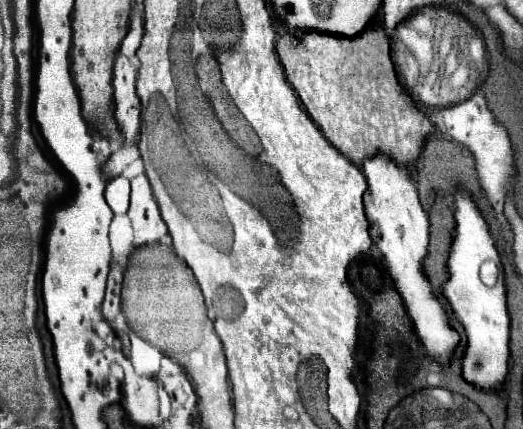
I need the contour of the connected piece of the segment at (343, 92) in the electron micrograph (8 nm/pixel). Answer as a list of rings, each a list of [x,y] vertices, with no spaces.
[[[380,23],[370,25],[364,33],[352,39],[326,35],[326,33],[306,33],[298,41],[290,33],[284,33],[276,49],[284,65],[284,73],[292,83],[292,87],[296,89],[308,115],[316,121],[320,131],[330,139],[330,143],[340,153],[344,153],[356,165],[360,165],[364,157],[374,155],[376,151],[388,153],[398,163],[408,163],[408,165],[416,163],[424,147],[426,133],[434,131],[434,123],[430,123],[426,113],[422,113],[400,87],[394,73],[394,65],[390,61],[390,39],[386,37]]]

